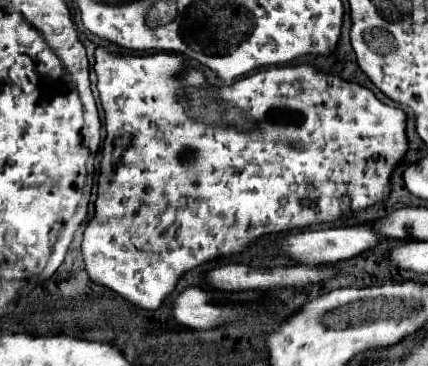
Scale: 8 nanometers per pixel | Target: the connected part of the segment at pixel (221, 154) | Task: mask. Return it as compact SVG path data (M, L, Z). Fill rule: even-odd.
M99 46L97 48L97 52L95 52L95 72L97 72L97 78L99 78L99 84L97 84L97 88L99 88L99 98L103 98L103 102L101 102L101 106L103 106L103 110L105 110L105 128L107 128L107 138L105 138L105 150L103 150L103 162L101 162L101 182L99 182L99 194L97 194L97 202L95 202L95 214L93 214L93 218L89 220L89 224L87 224L87 228L85 228L85 238L83 238L83 244L81 244L81 250L83 250L83 260L85 260L85 270L87 270L87 274L89 274L89 278L93 280L93 282L97 282L97 284L101 284L101 286L105 286L105 288L109 288L109 290L113 290L113 292L117 292L119 296L123 296L125 300L129 300L131 304L135 304L135 306L139 306L139 308L145 308L145 310L151 310L151 312L155 312L155 310L159 310L161 308L161 304L163 304L163 300L175 290L175 286L177 286L177 282L187 274L187 272L191 272L193 268L197 268L197 266L203 266L203 264L209 264L209 262L215 262L217 258L221 258L221 256L229 256L229 254L239 254L239 252L243 252L243 250L247 250L255 240L259 240L259 238L263 238L263 236L269 236L269 234L281 234L281 232L289 232L289 230L301 230L301 228L307 228L307 226L313 226L313 224L321 224L321 222L335 222L335 220L339 220L343 214L349 214L349 212L359 212L359 210L365 210L365 208L369 208L369 206L373 206L373 204L379 204L379 202L385 202L387 198L389 198L389 192L391 192L391 174L393 174L393 170L397 168L397 164L403 160L403 156L407 154L407 150L409 150L409 140L407 140L407 134L405 134L405 128L407 128L407 114L403 112L403 110L399 110L399 108L393 108L393 106L387 106L387 104L383 104L383 102L379 102L377 98L375 98L375 94L371 92L371 90L367 90L367 88L363 88L363 86L359 86L359 84L355 84L355 82L347 82L347 80L343 80L343 78L339 78L339 76L335 76L335 74L329 74L329 72L321 72L321 70L317 70L315 66L311 66L311 64L295 64L295 66L273 66L273 68L267 68L267 70L261 70L261 72L255 72L255 74L251 74L251 76L245 76L243 80L237 80L237 82L233 82L231 86L225 86L225 100L223 98L217 98L217 96L209 96L209 98L205 98L205 94L203 94L203 90L201 87L203 82L205 82L205 78L198 71L195 70L191 65L189 65L189 61L185 58L181 58L181 56L177 56L177 54L165 54L165 52L159 52L159 54L149 54L149 56L137 56L137 54L113 54L113 52L109 52L107 48L103 48L103 46ZM245 112L249 112L257 122L259 122L259 128L255 130L255 132L237 132L237 130L233 130L233 128L225 128L225 126L215 126L215 124L227 124L227 126L235 126L235 128L249 128L253 122L251 122L251 118L245 114ZM139 124L149 124L151 128L155 128L155 150L149 150L149 146L151 146L151 132L149 130L139 130ZM119 138L123 138L123 140L127 140L127 146L125 146L125 152L123 152L123 156L117 160L117 162L113 162L113 150L115 150L115 144L119 142ZM189 154L193 154L195 156L195 164L191 164L191 162L187 162L187 156Z

